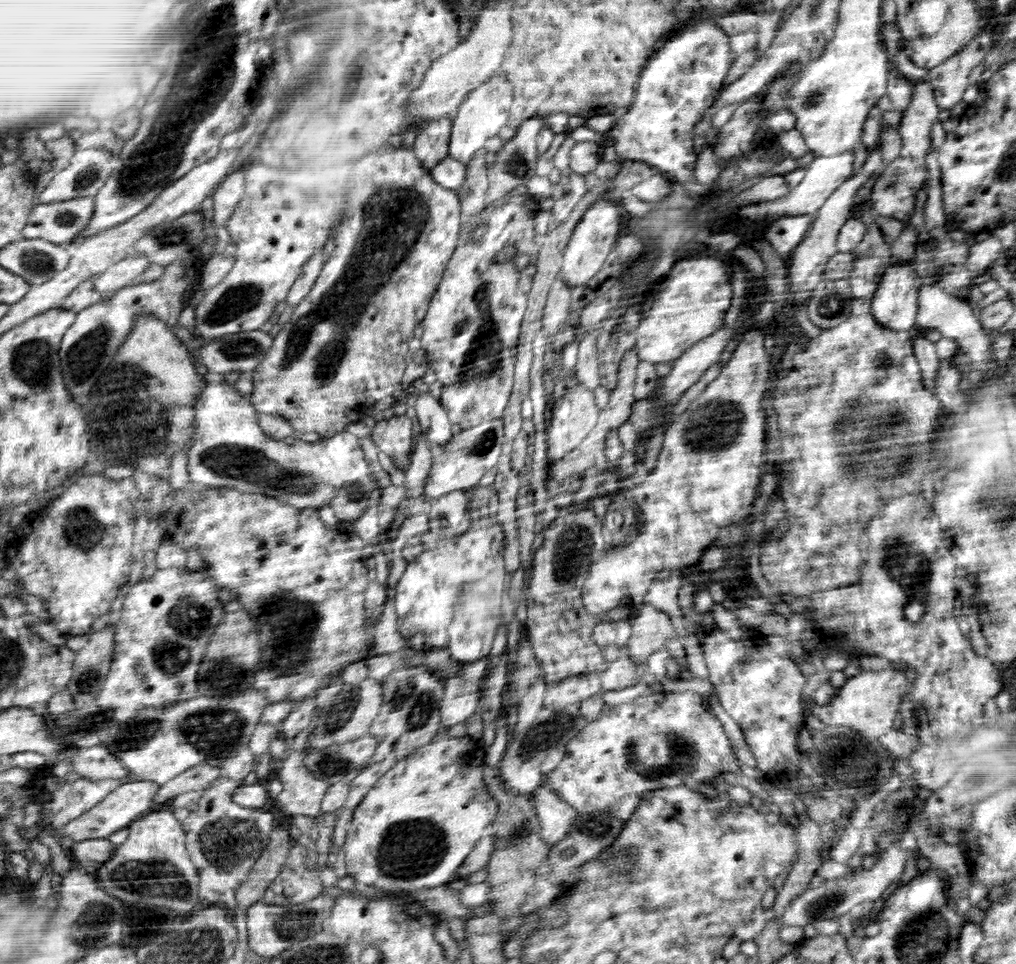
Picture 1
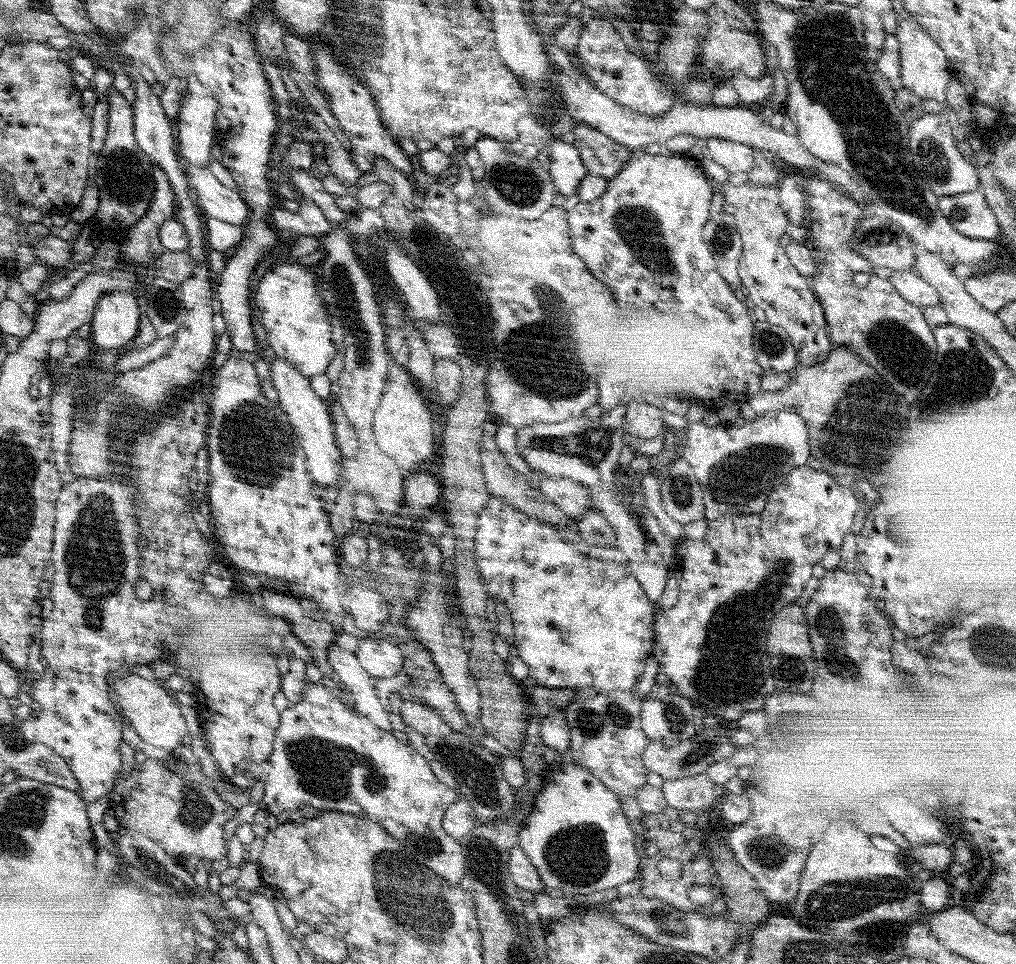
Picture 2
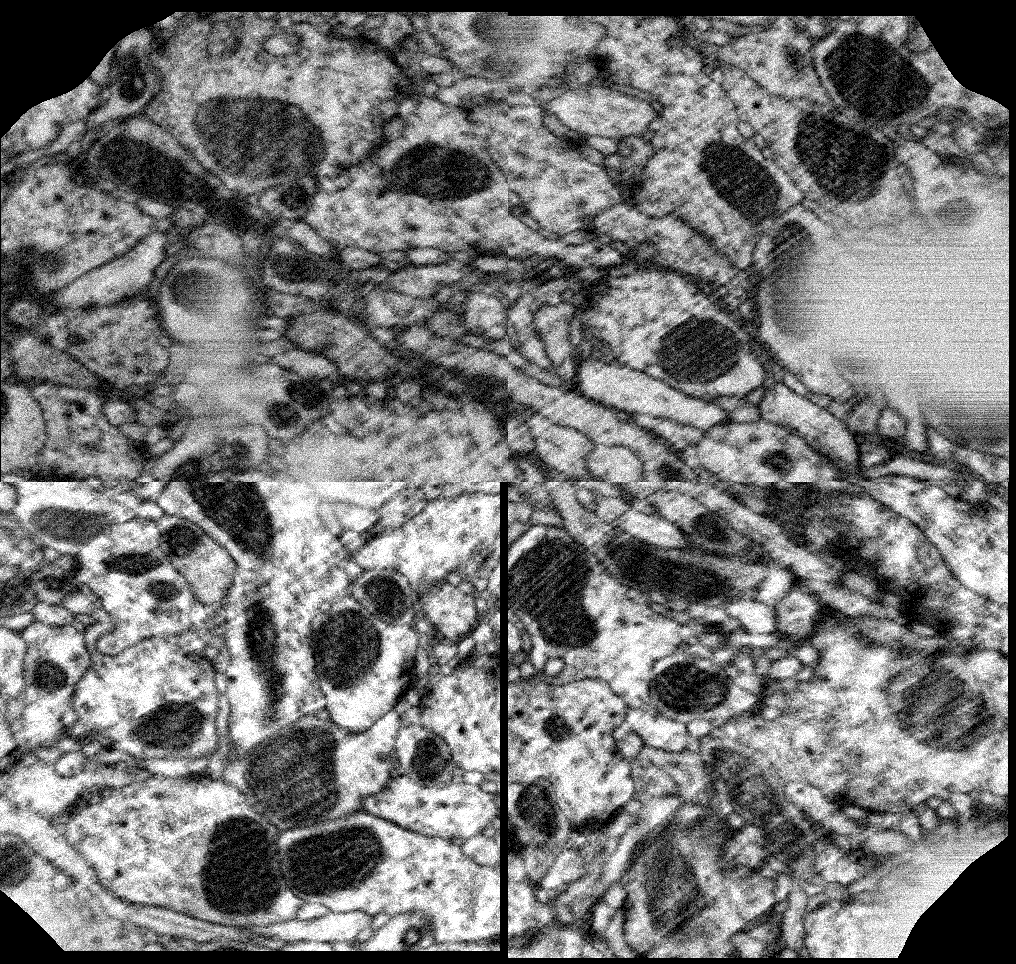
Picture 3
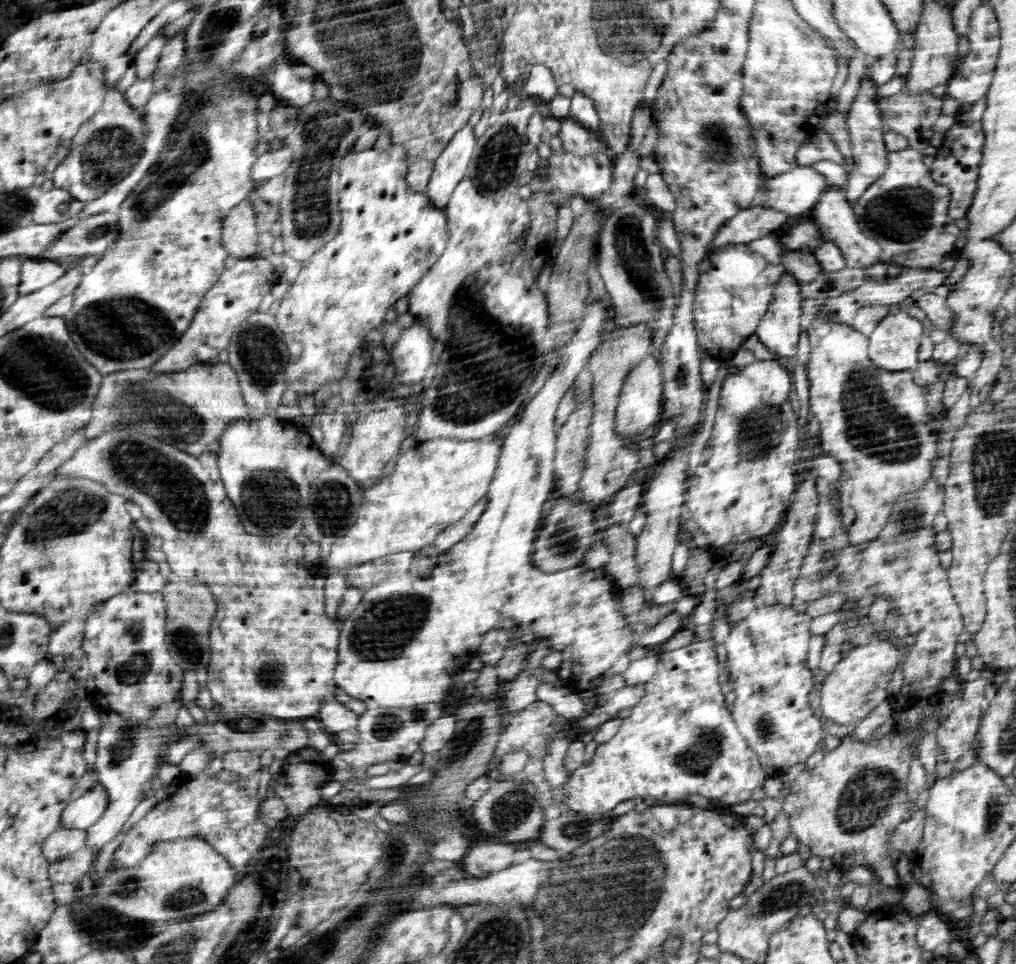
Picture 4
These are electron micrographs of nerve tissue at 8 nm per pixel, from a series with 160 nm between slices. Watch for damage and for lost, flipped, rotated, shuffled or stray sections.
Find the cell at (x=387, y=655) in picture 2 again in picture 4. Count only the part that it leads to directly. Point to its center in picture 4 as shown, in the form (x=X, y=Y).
(x=413, y=632)

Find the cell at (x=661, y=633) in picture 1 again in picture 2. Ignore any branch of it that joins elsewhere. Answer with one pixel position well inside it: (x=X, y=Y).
(x=346, y=669)

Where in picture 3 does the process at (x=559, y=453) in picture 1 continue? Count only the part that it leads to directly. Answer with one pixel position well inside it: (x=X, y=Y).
(x=613, y=465)

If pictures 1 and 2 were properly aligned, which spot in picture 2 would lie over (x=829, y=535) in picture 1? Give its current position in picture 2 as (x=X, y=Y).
(x=156, y=551)

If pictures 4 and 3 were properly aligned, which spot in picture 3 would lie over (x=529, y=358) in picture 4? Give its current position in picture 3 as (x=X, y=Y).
(x=578, y=555)

